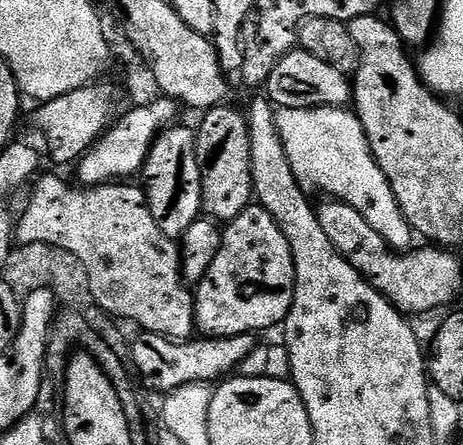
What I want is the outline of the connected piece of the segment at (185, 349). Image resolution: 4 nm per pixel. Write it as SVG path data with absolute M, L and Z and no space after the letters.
M141 332L138 335L133 342L132 369L142 383L145 381L151 389L161 390L160 392L168 392L192 382L216 383L218 380L232 375L236 371L237 365L243 360L247 360L247 356L259 344L257 334L240 334L230 338L201 340L205 342L174 340L163 334L148 332Z

